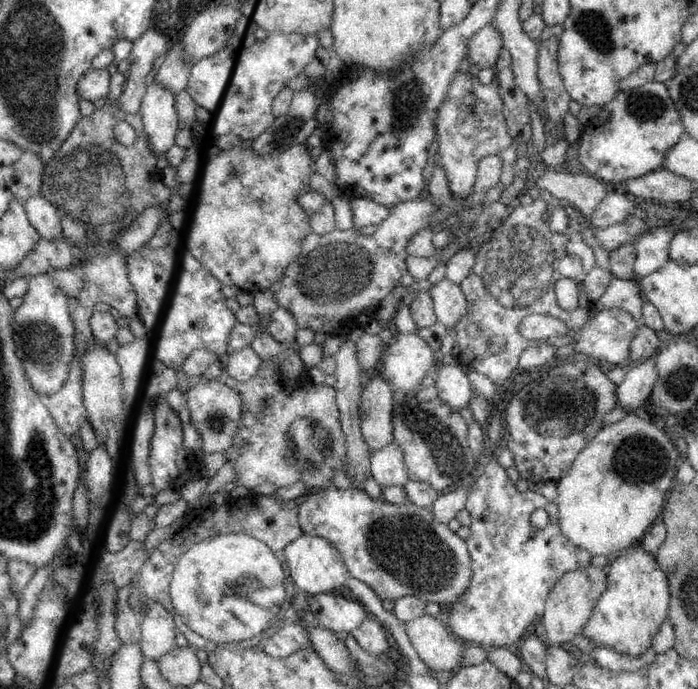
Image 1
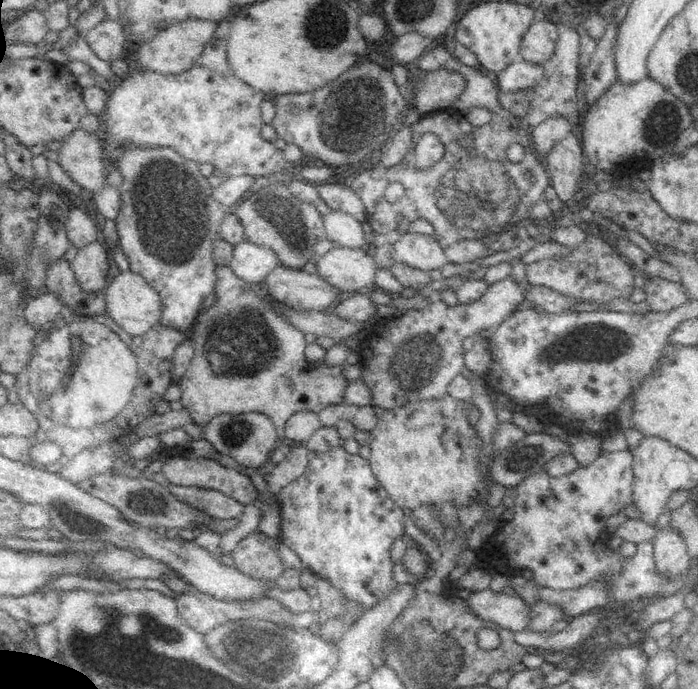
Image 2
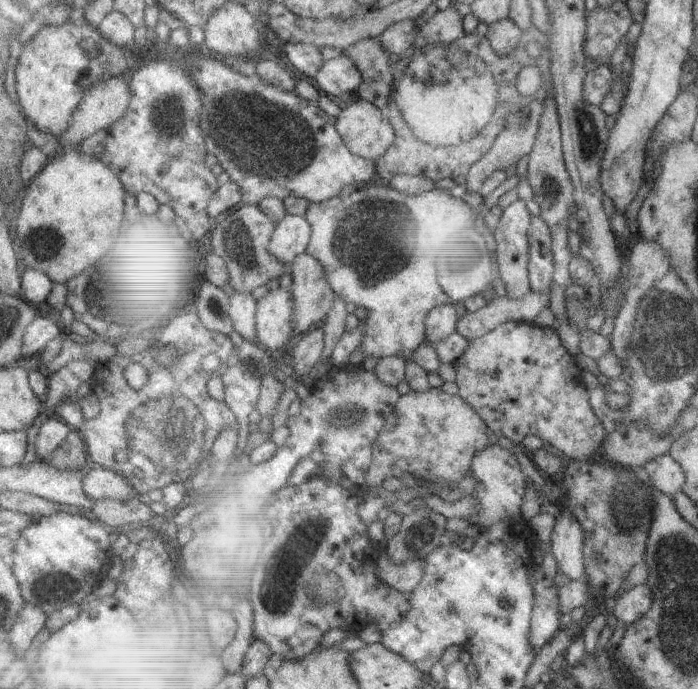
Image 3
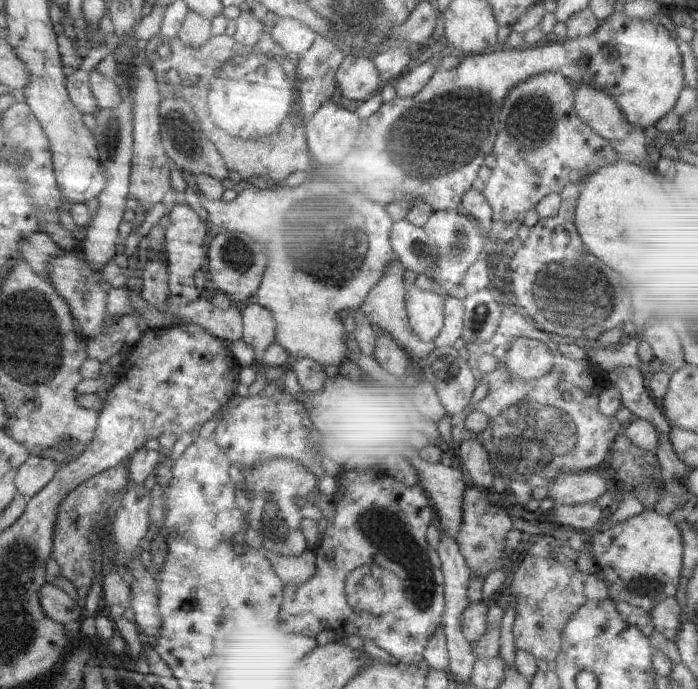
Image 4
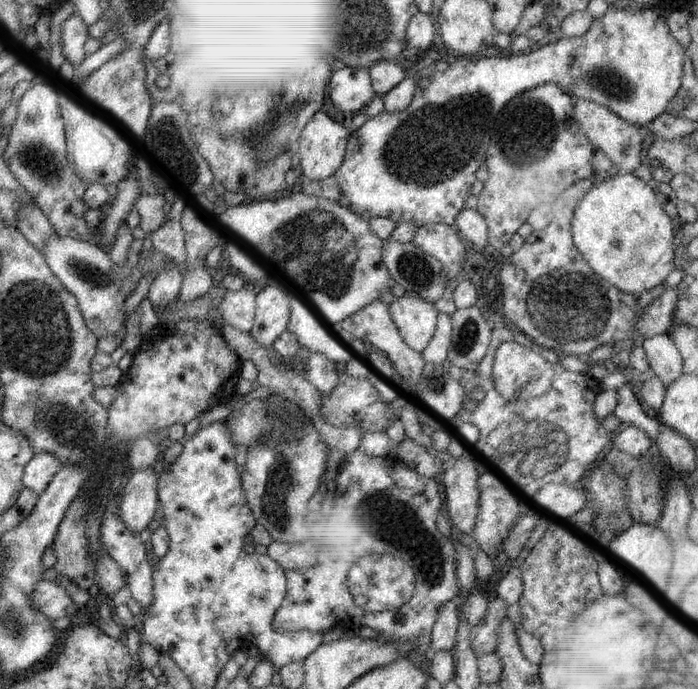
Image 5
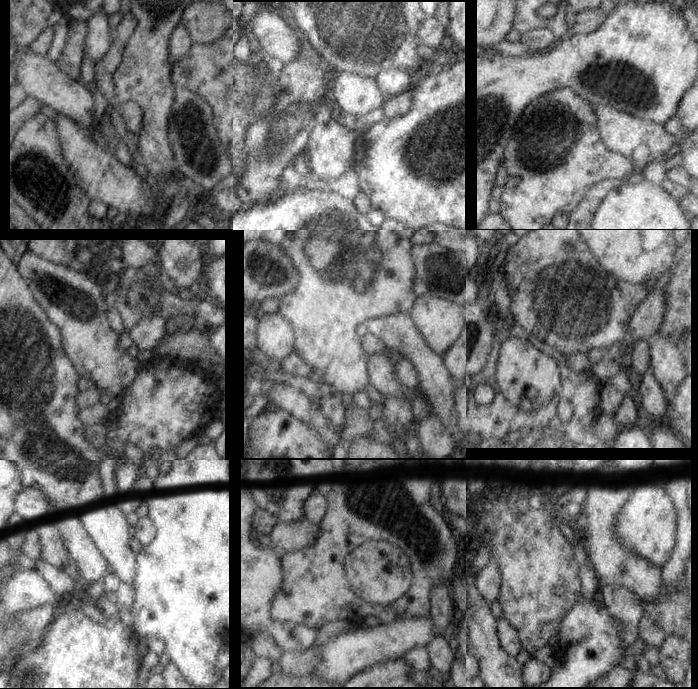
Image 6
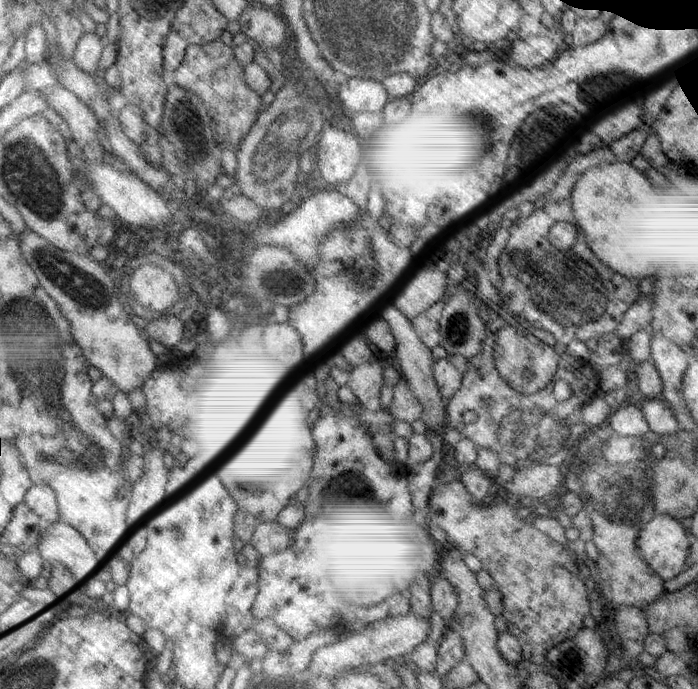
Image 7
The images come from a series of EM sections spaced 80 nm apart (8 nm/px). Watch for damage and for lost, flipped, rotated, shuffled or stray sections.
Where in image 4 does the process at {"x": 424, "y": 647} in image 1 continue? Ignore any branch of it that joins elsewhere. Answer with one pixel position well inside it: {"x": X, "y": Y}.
{"x": 469, "y": 26}

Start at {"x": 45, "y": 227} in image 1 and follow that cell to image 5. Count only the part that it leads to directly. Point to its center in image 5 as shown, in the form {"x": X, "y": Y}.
{"x": 42, "y": 468}

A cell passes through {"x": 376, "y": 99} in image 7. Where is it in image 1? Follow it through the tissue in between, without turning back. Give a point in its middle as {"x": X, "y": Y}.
{"x": 336, "y": 613}

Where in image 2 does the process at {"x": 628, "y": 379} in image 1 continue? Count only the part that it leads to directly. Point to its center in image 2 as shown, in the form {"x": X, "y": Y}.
{"x": 406, "y": 50}

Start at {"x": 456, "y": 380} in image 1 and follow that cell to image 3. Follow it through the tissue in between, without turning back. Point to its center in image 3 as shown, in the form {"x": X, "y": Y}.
{"x": 242, "y": 311}

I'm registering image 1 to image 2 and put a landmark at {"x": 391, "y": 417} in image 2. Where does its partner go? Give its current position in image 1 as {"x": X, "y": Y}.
{"x": 273, "y": 277}

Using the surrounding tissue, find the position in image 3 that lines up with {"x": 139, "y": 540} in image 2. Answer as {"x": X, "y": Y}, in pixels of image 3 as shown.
{"x": 591, "y": 192}

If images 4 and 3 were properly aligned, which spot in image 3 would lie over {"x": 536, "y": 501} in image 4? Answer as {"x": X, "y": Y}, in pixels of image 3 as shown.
{"x": 161, "y": 501}

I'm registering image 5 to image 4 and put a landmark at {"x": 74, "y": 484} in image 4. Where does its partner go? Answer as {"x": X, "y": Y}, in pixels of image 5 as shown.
{"x": 81, "y": 476}

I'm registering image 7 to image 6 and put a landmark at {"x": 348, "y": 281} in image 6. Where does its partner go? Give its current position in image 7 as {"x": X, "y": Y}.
{"x": 352, "y": 290}

